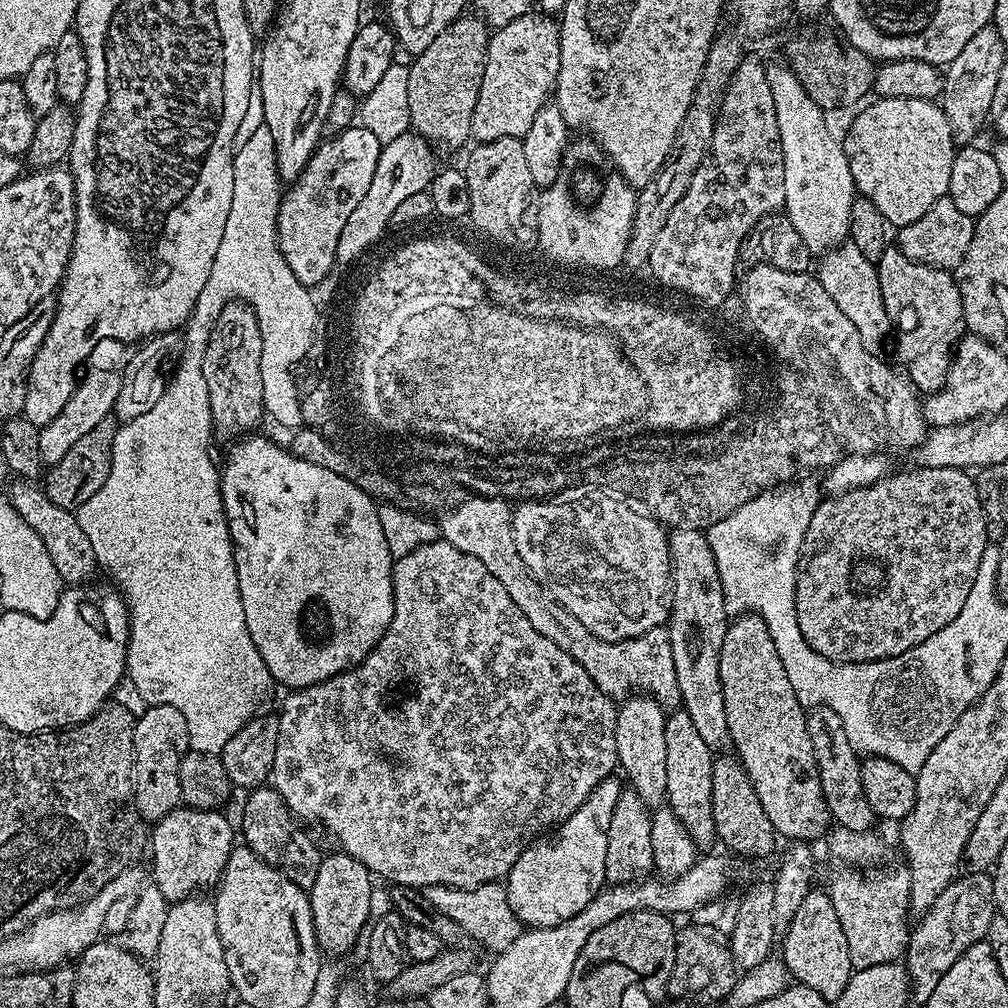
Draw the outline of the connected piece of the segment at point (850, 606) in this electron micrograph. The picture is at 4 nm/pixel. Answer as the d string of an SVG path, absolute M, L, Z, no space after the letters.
M912 466L909 472L893 471L887 476L883 476L878 482L874 482L870 486L862 486L855 488L849 492L842 492L839 494L829 495L820 501L817 509L814 510L814 516L810 519L809 529L806 530L804 545L800 550L800 561L797 566L797 588L796 588L796 602L797 602L797 622L802 630L802 638L806 638L806 642L818 654L822 654L831 660L837 660L840 664L859 664L865 660L885 660L891 656L902 654L906 650L910 650L914 646L918 646L922 642L926 642L926 638L930 638L930 634L938 634L938 630L942 630L942 626L946 626L950 622L954 622L954 618L958 618L958 610L962 610L962 605L966 602L966 594L970 594L970 586L974 586L974 578L978 574L978 562L982 562L982 554L990 547L990 540L988 540L988 528L990 529L990 521L984 515L984 507L980 501L980 495L976 489L975 479L970 475L967 476L967 471L964 468L922 468L919 466Z

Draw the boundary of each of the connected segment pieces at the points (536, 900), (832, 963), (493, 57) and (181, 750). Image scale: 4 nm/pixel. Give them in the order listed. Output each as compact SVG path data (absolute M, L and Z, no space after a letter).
M616 778L602 781L570 818L556 825L551 834L533 840L518 862L514 862L506 877L506 899L521 925L533 928L558 926L586 910L588 903L605 887L606 834L621 791L622 784Z
M808 891L806 898L802 898L802 906L798 906L798 911L789 922L787 932L783 933L782 940L782 959L795 983L804 984L822 994L822 998L829 1002L842 998L842 990L846 990L846 982L850 982L854 969L850 962L850 950L846 950L842 922L838 922L834 902L827 891Z
M551 15L519 16L514 18L514 22L495 29L488 37L488 53L484 59L484 73L482 86L478 90L478 102L474 106L471 139L485 144L494 142L496 138L522 138L526 130L530 130L538 110L542 110L555 93L559 73L560 25Z
M154 704L145 707L136 716L132 786L136 809L145 821L159 822L171 817L176 807L181 807L183 796L179 782L179 763L188 751L188 727L186 718L182 718L182 710L174 710L174 706L165 704Z

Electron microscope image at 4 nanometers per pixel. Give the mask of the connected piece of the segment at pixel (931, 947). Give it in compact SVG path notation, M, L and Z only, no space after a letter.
M968 872L957 875L956 879L946 886L946 890L942 890L942 894L938 894L938 898L934 898L934 902L927 912L919 917L920 922L917 926L915 924L908 938L906 967L910 985L910 1000L913 1005L923 1006L930 998L930 994L934 994L938 982L942 982L942 974L946 974L946 970L950 970L950 966L954 966L954 962L958 962L958 958L962 958L962 954L966 950L970 950L970 946L974 946L974 942L987 937L990 922L996 915L998 915L998 909L994 882L988 872Z

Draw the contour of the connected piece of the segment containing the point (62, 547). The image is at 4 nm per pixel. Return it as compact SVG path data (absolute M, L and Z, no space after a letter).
M16 482L11 485L10 503L14 510L38 534L42 540L42 546L46 546L46 554L50 554L50 562L54 562L54 570L58 570L61 581L68 586L80 586L98 572L98 565L94 558L94 550L90 547L90 538L86 538L82 526L78 526L75 511L59 508L50 502L47 494L36 486L29 486L24 482Z

